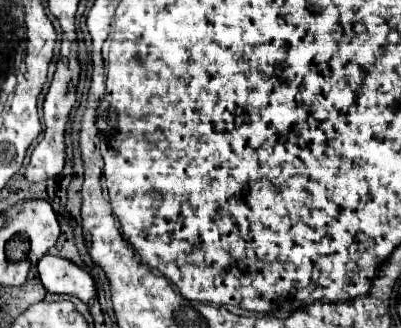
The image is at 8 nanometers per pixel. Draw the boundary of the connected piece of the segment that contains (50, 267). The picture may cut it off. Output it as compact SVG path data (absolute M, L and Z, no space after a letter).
M46 254L38 262L38 272L40 272L44 288L52 294L78 296L86 304L90 298L96 296L92 276L66 258Z

